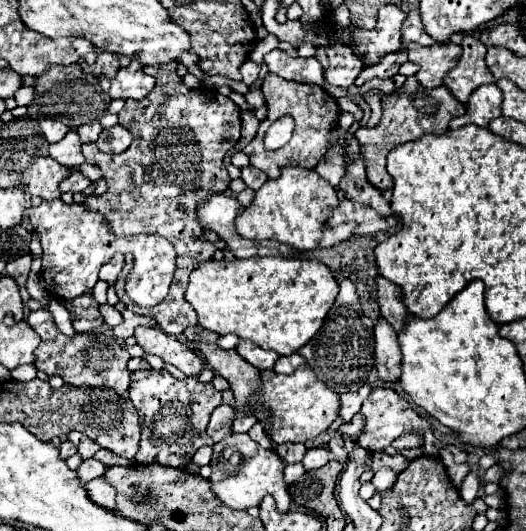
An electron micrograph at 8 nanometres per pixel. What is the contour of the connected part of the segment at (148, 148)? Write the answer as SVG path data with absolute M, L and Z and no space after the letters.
M182 86L178 94L166 96L166 102L150 98L128 100L118 116L120 124L134 136L134 142L118 156L96 152L95 143L82 145L86 162L100 166L102 176L108 182L108 192L86 204L92 210L104 214L118 236L146 232L160 234L174 244L178 268L170 292L162 304L148 310L138 308L126 296L126 276L120 276L116 294L130 310L154 318L160 330L178 336L184 332L184 328L198 322L194 308L184 300L188 276L192 268L196 268L200 262L212 260L216 252L216 246L204 238L202 224L198 224L194 212L198 212L198 204L202 204L210 192L222 192L230 186L230 176L222 160L240 138L240 110L228 96L222 96L216 90Z

